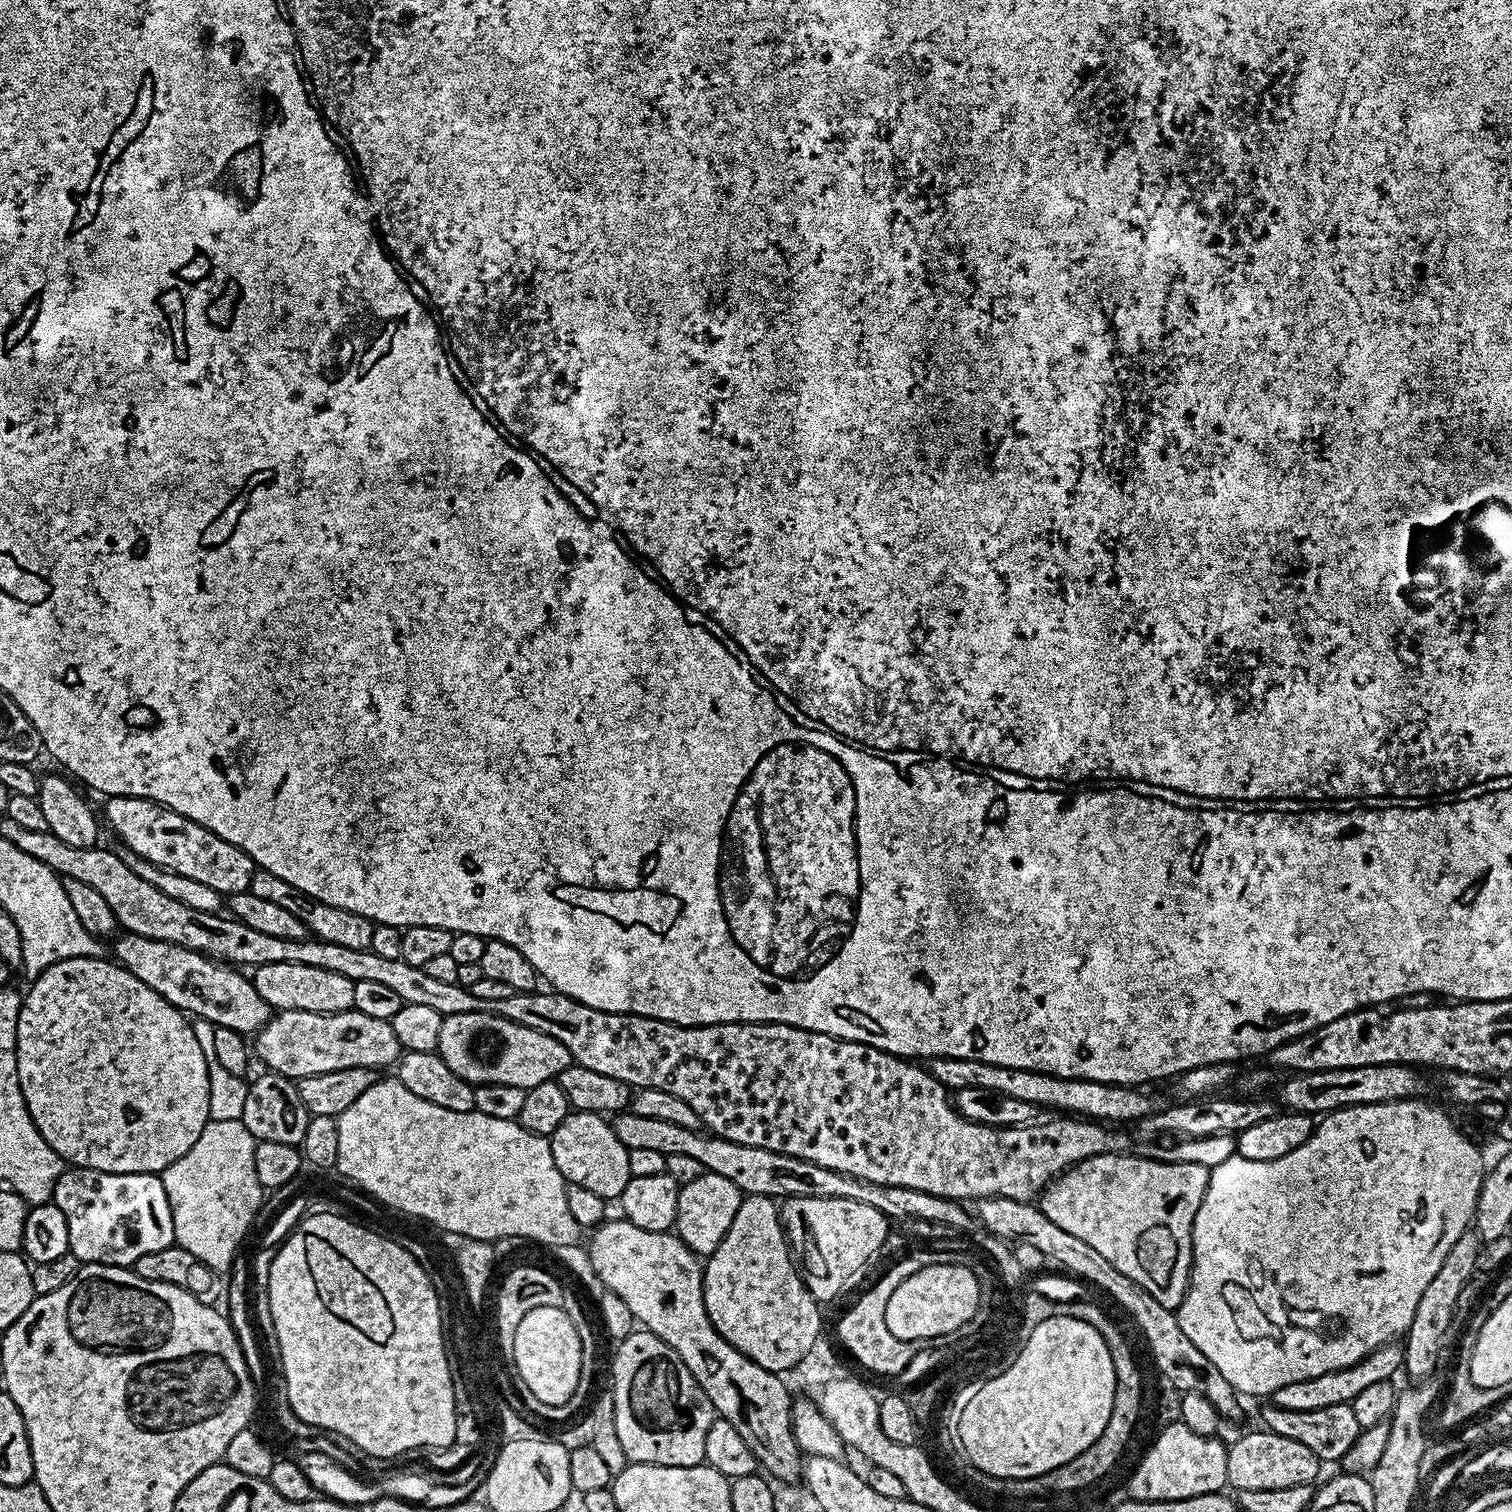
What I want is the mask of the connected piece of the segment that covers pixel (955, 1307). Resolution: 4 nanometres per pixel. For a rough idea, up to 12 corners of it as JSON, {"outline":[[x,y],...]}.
{"outline":[[926,1266],[890,1294],[894,1338],[932,1342],[981,1299],[966,1266]]}

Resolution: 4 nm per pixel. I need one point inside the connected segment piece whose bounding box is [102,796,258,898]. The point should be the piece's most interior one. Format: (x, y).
(153, 831)

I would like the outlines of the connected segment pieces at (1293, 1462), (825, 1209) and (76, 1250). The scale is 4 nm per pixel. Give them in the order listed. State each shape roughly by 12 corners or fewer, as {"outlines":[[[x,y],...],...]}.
{"outlines":[[[1267,1430],[1227,1445],[1236,1492],[1311,1484],[1322,1461]],[[850,1198],[779,1205],[808,1293],[834,1299],[888,1217]],[[68,1166],[51,1203],[81,1265],[176,1243],[155,1172]]]}

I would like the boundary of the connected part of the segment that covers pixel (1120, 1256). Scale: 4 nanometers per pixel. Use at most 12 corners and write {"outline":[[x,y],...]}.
{"outline":[[1111,1152],[1039,1197],[1175,1310],[1210,1169]]}

